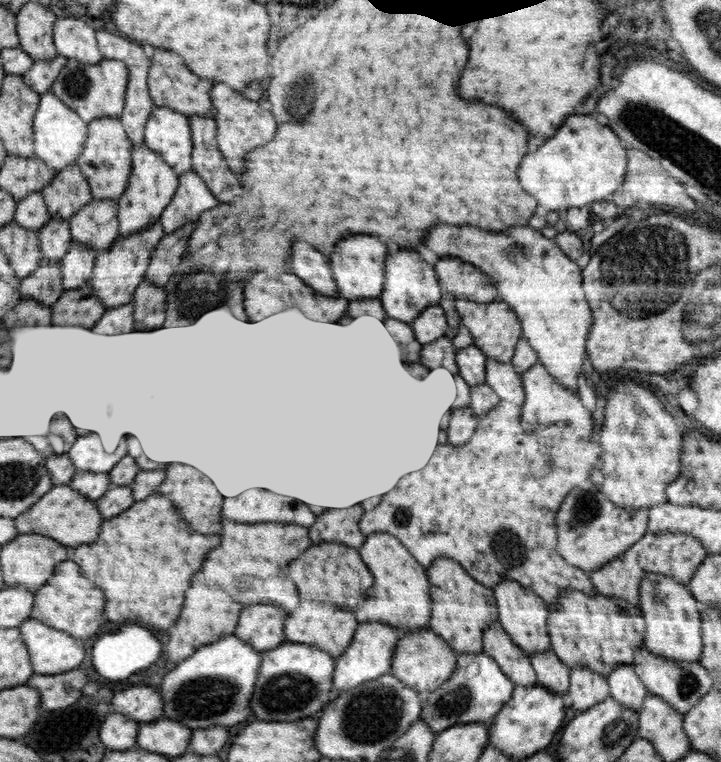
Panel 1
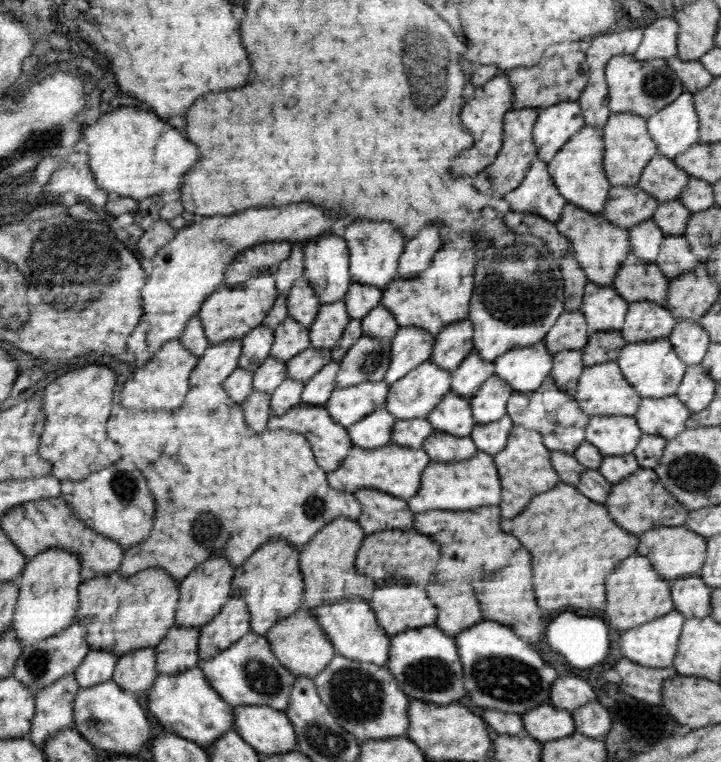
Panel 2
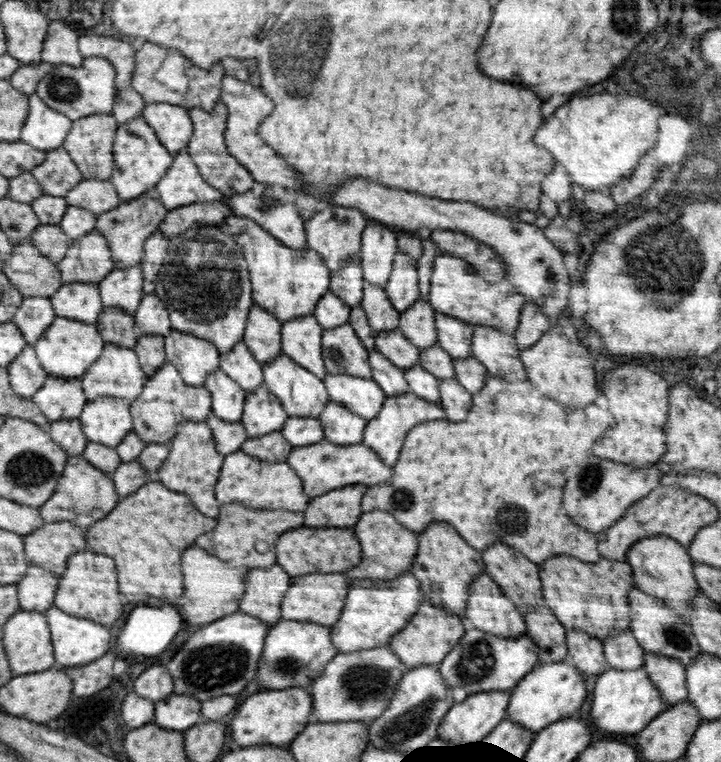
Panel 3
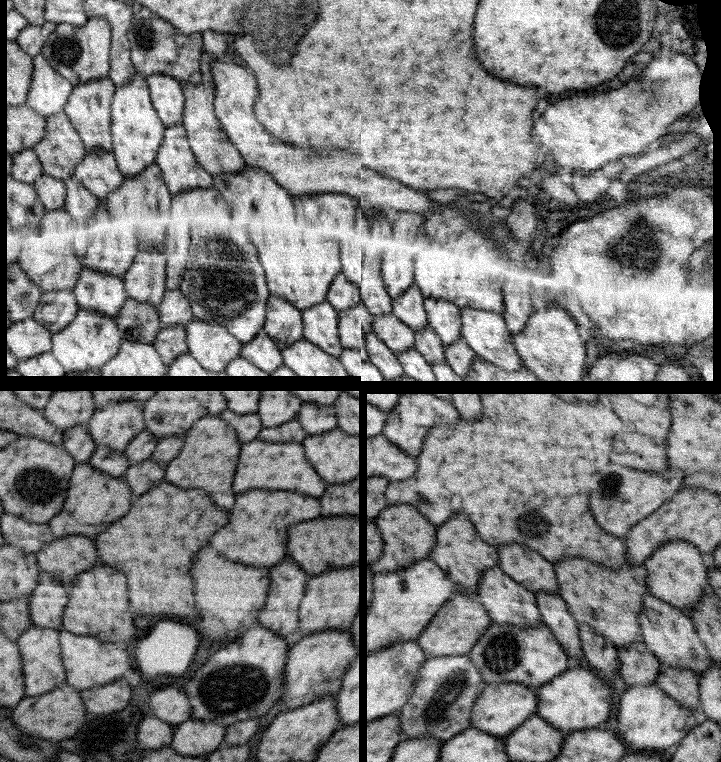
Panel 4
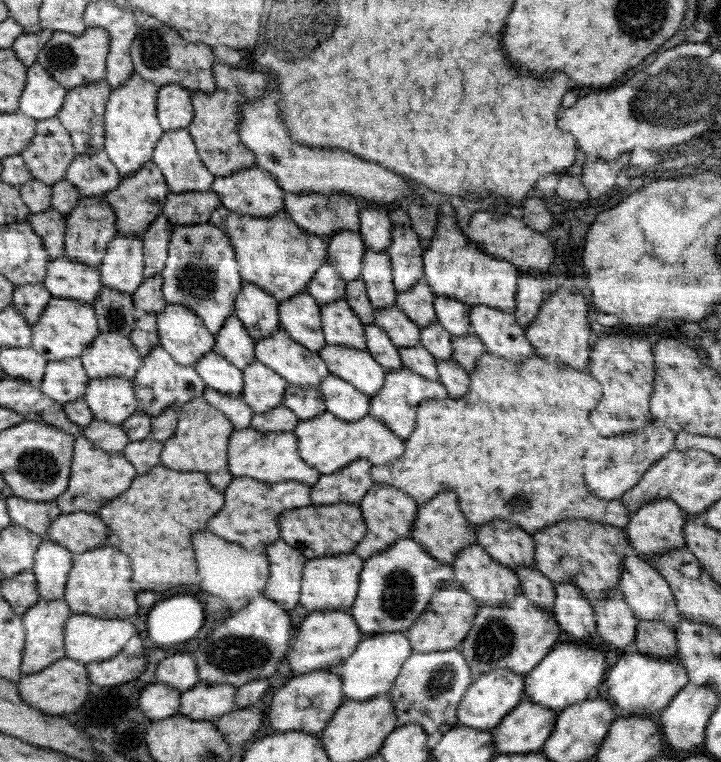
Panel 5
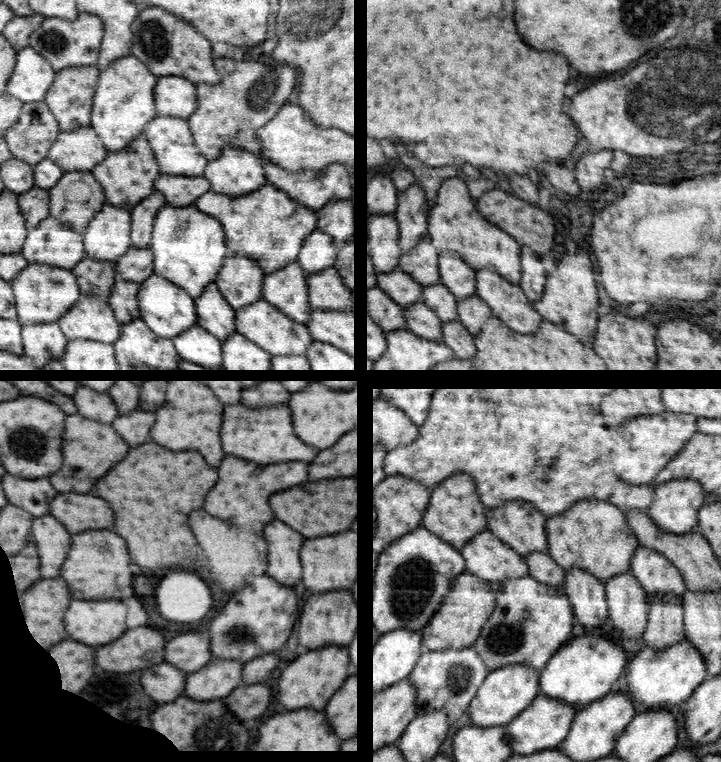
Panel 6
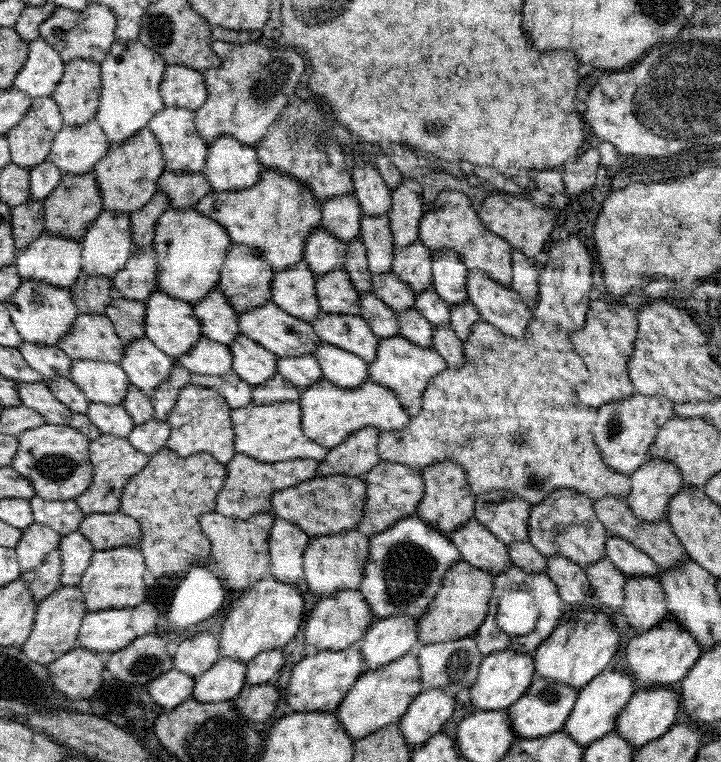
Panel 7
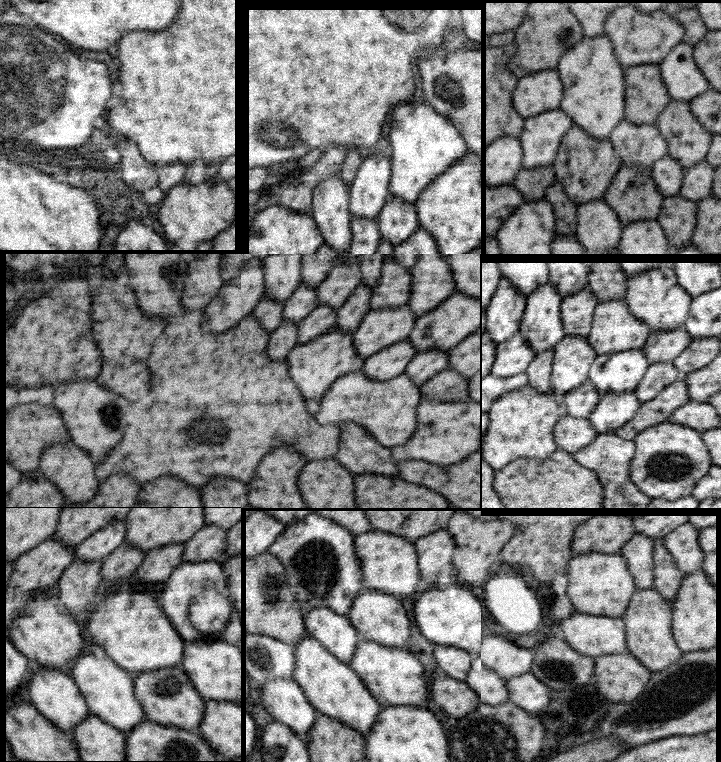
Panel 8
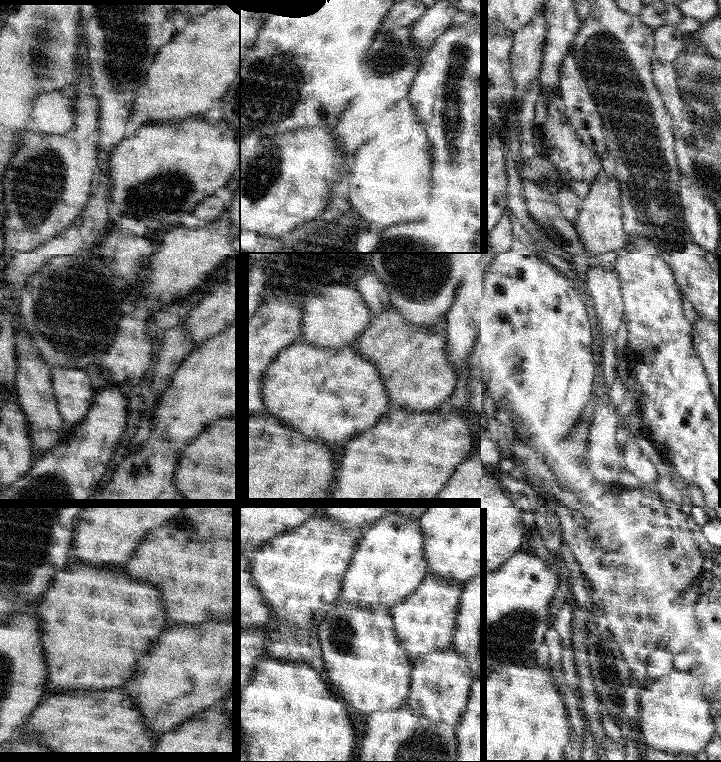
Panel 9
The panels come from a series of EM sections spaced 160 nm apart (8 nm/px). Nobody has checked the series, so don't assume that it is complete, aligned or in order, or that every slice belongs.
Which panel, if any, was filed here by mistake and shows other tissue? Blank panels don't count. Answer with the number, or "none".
9

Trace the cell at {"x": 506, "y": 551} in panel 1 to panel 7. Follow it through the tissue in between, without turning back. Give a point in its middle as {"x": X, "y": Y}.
{"x": 522, "y": 399}

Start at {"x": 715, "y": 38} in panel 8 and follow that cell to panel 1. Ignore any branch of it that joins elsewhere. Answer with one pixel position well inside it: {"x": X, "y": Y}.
{"x": 14, "y": 118}

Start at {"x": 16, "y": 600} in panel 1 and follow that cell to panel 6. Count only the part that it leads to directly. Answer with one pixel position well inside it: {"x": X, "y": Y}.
{"x": 50, "y": 535}

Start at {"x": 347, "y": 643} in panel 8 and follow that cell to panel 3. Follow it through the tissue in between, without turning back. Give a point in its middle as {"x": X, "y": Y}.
{"x": 357, "y": 687}

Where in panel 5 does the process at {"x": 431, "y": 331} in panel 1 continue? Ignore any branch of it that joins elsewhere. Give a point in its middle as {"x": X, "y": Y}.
{"x": 406, "y": 253}

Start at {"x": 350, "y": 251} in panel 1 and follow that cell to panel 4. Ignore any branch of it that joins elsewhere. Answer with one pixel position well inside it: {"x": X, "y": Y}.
{"x": 337, "y": 217}

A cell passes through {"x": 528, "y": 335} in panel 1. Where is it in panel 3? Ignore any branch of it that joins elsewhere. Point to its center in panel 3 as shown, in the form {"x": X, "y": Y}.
{"x": 534, "y": 266}

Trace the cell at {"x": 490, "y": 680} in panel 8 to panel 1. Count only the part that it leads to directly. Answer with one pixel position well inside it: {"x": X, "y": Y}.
{"x": 169, "y": 739}

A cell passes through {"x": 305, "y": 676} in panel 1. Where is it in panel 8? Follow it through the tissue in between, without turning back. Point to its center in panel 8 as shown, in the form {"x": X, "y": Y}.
{"x": 377, "y": 617}

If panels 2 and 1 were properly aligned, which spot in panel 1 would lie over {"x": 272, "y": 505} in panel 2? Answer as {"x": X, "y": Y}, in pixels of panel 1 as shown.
{"x": 442, "y": 507}

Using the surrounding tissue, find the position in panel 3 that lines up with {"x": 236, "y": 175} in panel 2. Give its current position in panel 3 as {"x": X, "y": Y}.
{"x": 480, "y": 174}

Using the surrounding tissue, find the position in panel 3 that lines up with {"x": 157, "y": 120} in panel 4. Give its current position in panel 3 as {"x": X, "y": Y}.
{"x": 161, "y": 139}

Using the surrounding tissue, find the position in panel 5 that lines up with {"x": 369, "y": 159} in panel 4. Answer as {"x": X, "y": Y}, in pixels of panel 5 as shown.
{"x": 395, "y": 167}

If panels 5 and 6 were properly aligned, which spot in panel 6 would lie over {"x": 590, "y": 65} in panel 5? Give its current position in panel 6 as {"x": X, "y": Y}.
{"x": 584, "y": 65}

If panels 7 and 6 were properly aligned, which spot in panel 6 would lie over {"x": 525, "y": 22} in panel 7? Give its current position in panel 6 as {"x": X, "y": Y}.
{"x": 526, "y": 10}

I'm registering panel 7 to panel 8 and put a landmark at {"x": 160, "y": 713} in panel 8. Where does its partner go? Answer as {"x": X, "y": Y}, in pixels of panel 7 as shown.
{"x": 562, "y": 715}

